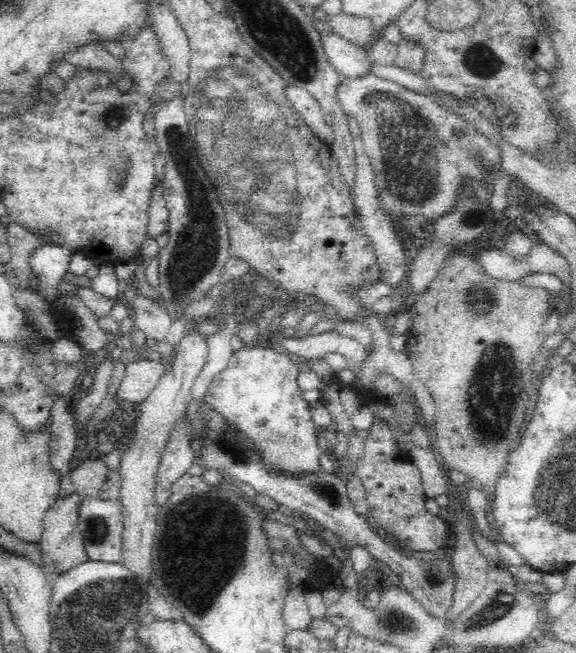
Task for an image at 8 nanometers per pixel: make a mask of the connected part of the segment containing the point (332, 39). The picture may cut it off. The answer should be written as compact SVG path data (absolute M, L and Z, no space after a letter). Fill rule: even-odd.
M321 34L321 45L330 64L347 78L371 73L371 55L339 34Z

